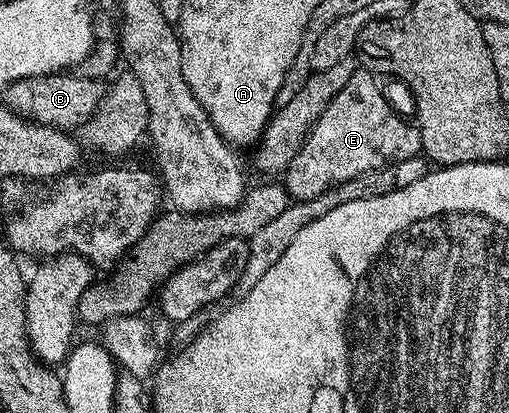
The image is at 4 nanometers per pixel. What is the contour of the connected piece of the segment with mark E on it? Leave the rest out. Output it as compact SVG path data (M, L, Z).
M358 67L354 75L350 75L350 83L330 99L330 107L322 111L318 123L310 131L310 135L304 141L304 146L294 155L290 167L282 175L282 184L288 191L292 201L305 201L314 199L314 195L322 195L322 191L332 189L338 183L346 183L363 173L369 173L372 169L382 169L393 159L402 157L419 157L422 150L420 147L420 130L411 120L403 121L392 110L390 102L384 98L380 85L369 70Z

